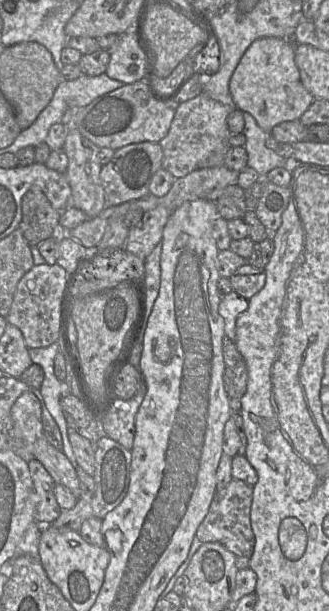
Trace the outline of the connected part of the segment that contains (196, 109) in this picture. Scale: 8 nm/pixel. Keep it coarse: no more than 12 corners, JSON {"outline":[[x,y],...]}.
{"outline":[[204,92],[180,103],[159,142],[175,178],[229,143],[234,109]]}

